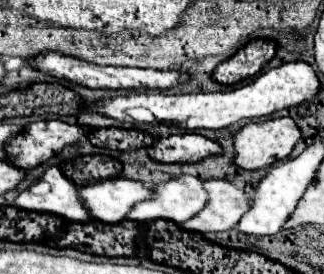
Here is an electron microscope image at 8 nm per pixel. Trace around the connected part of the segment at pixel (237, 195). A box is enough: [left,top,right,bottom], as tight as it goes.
[181,179,249,233]

